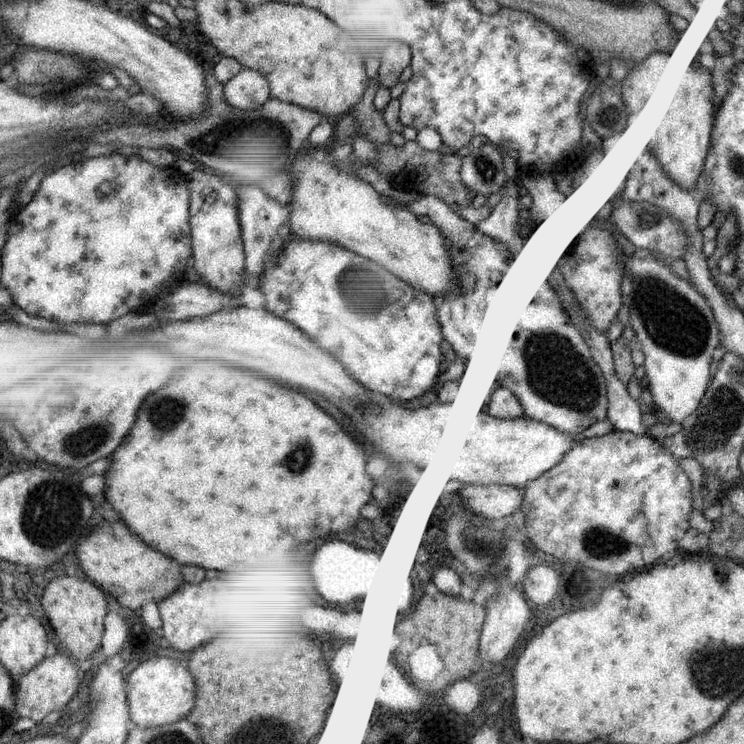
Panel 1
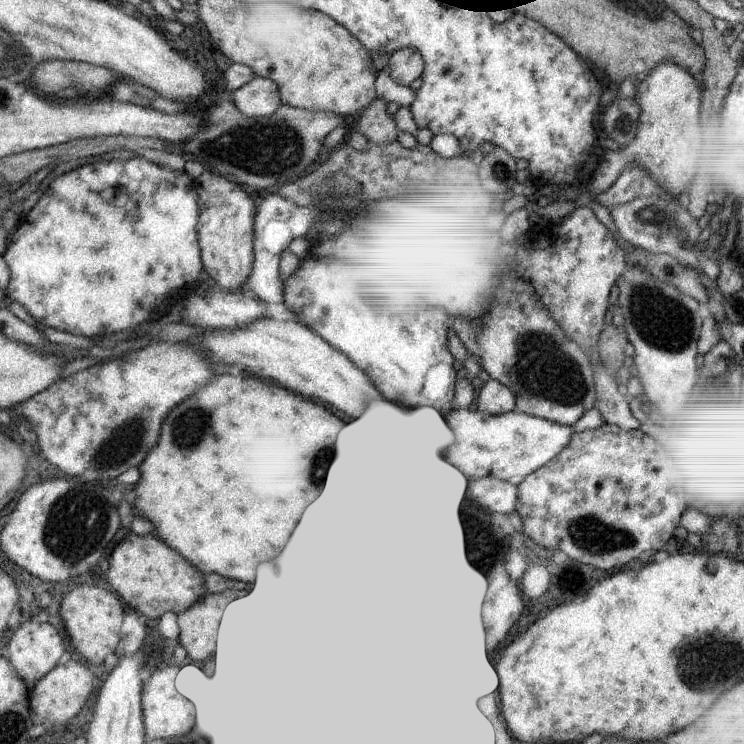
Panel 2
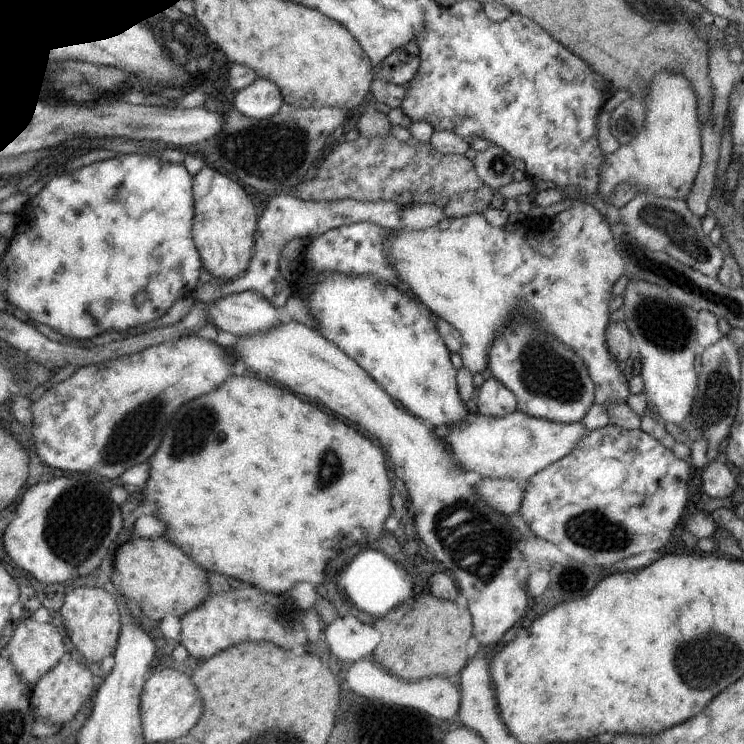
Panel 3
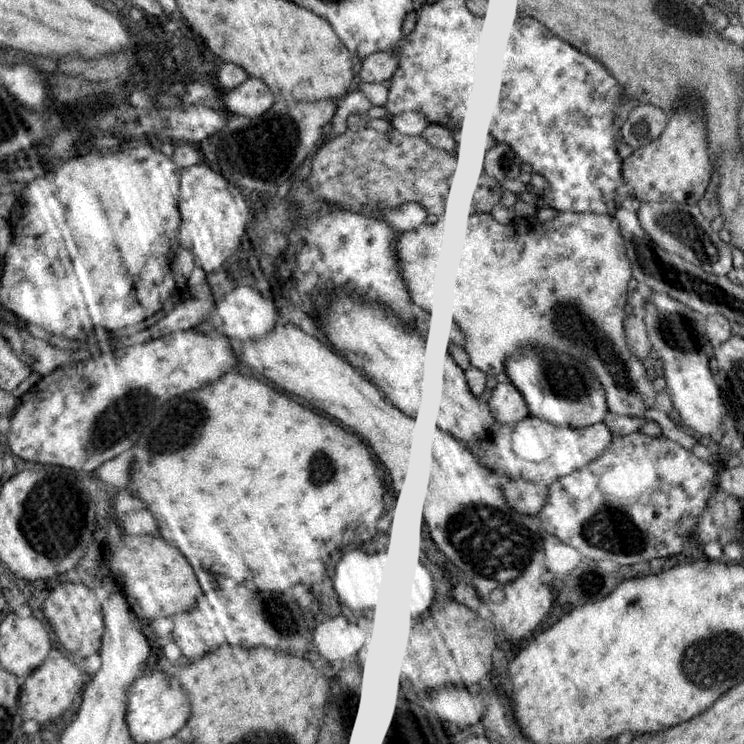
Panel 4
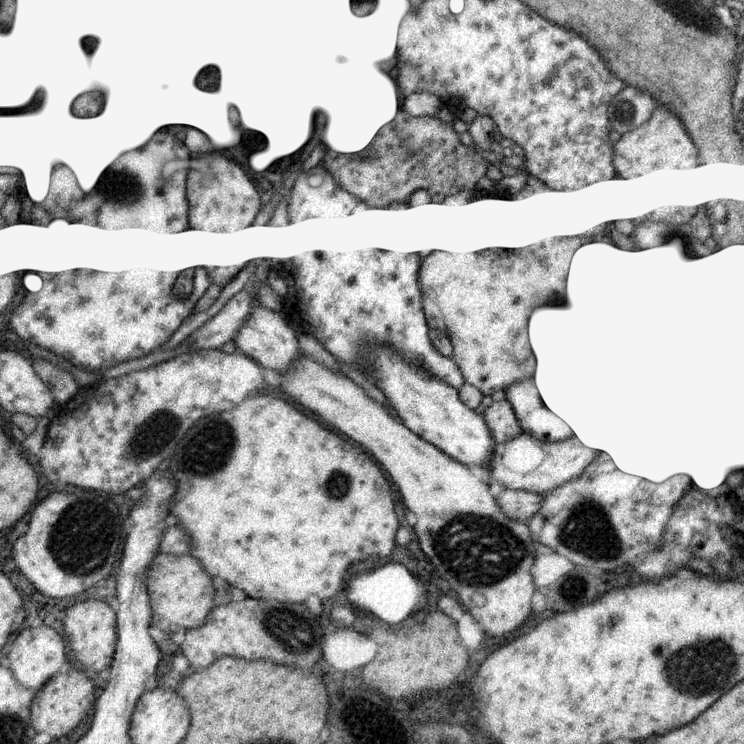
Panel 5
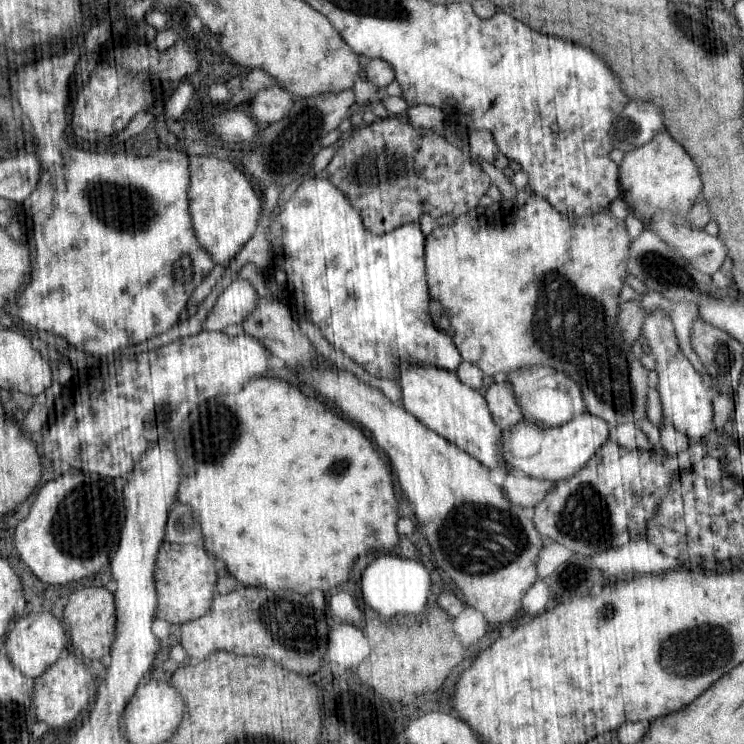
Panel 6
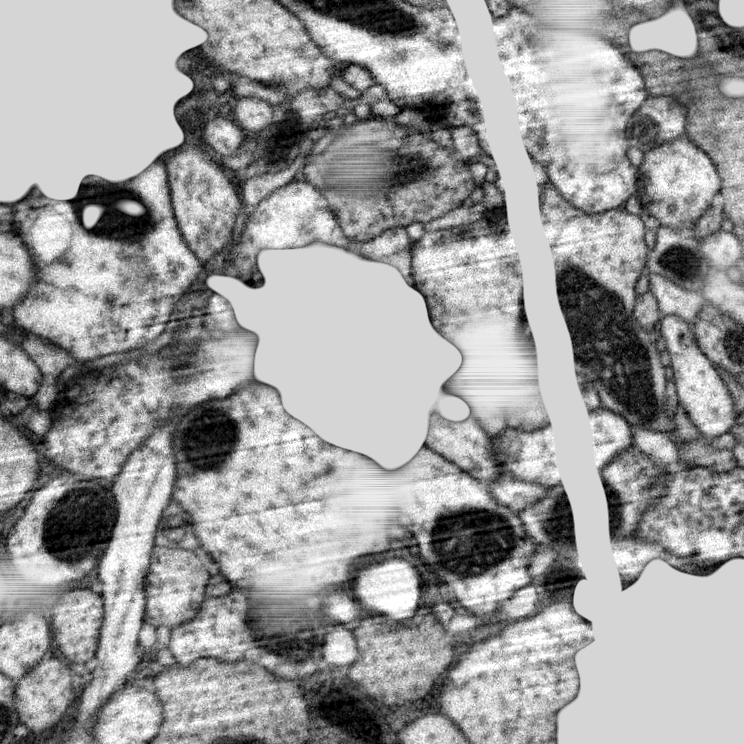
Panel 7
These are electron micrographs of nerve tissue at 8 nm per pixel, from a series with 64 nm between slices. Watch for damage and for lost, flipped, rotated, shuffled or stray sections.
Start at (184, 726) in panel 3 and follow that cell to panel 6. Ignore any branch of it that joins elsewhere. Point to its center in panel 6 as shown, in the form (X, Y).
(155, 711)

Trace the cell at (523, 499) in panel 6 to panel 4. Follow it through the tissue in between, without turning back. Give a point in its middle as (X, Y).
(526, 497)

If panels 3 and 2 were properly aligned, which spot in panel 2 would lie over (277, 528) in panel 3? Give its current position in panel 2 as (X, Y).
(277, 528)

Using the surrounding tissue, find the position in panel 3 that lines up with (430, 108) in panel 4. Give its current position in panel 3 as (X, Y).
(441, 110)

